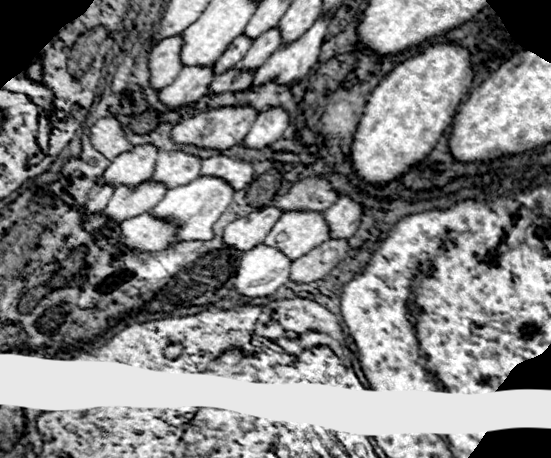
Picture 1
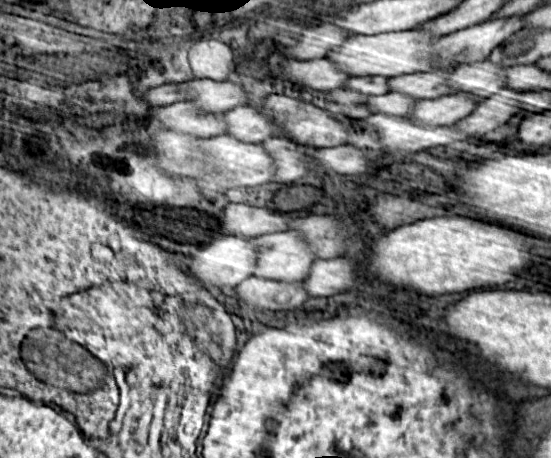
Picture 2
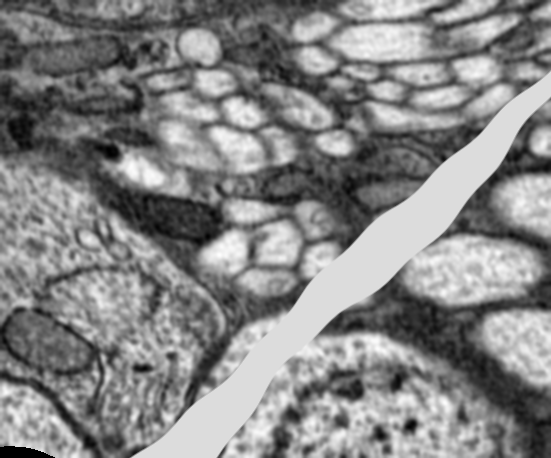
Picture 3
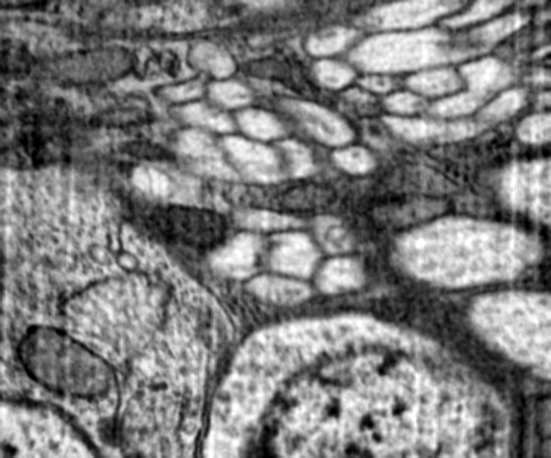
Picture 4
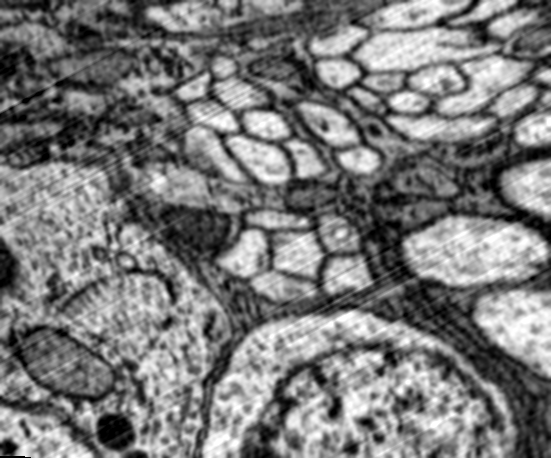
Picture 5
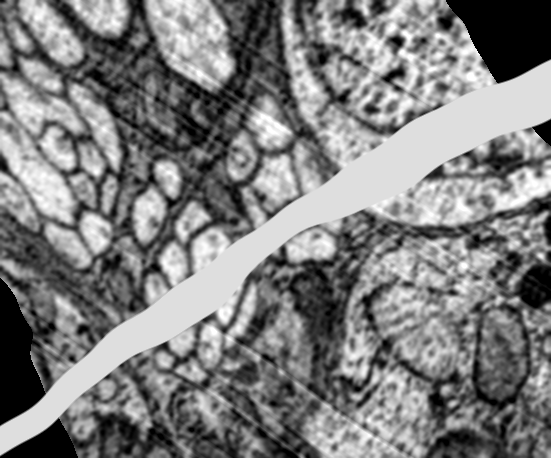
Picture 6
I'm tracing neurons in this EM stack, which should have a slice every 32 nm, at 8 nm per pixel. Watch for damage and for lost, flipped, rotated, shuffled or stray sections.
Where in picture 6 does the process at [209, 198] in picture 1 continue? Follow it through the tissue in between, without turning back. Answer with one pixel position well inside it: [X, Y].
[208, 248]

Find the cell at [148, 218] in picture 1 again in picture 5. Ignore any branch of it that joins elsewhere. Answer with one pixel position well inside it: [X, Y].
[206, 149]

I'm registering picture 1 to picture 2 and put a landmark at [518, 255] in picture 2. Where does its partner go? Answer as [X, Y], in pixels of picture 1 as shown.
[462, 50]

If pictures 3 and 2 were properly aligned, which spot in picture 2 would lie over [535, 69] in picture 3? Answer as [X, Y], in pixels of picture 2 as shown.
[539, 74]

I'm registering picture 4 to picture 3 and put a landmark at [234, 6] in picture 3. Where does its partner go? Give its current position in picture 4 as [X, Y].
[246, 20]

